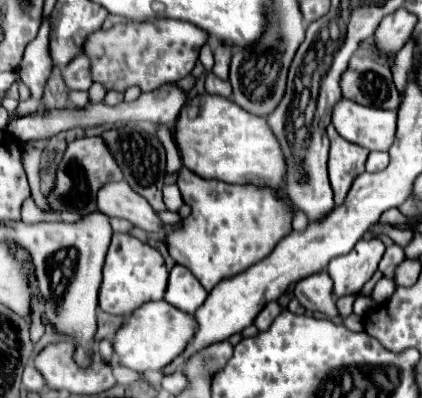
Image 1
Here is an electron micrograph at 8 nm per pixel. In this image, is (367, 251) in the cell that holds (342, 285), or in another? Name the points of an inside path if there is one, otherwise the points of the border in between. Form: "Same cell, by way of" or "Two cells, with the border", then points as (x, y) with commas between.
Same cell, by way of (341, 280), (357, 260)

